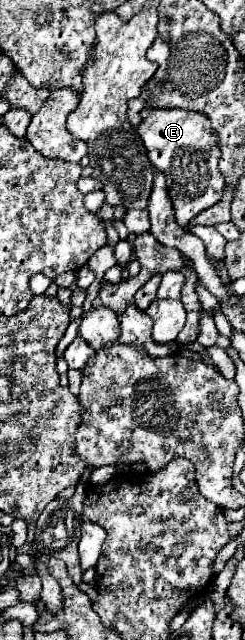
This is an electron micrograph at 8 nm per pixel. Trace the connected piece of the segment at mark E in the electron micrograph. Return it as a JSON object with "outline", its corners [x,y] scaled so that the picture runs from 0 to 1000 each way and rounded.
{"outline":[[[584,170],[559,208],[592,223],[624,261],[673,273],[682,302],[706,317],[714,342],[739,355],[902,311],[918,295],[918,277],[886,261],[902,236],[886,230],[886,214],[829,177],[739,170]]]}

